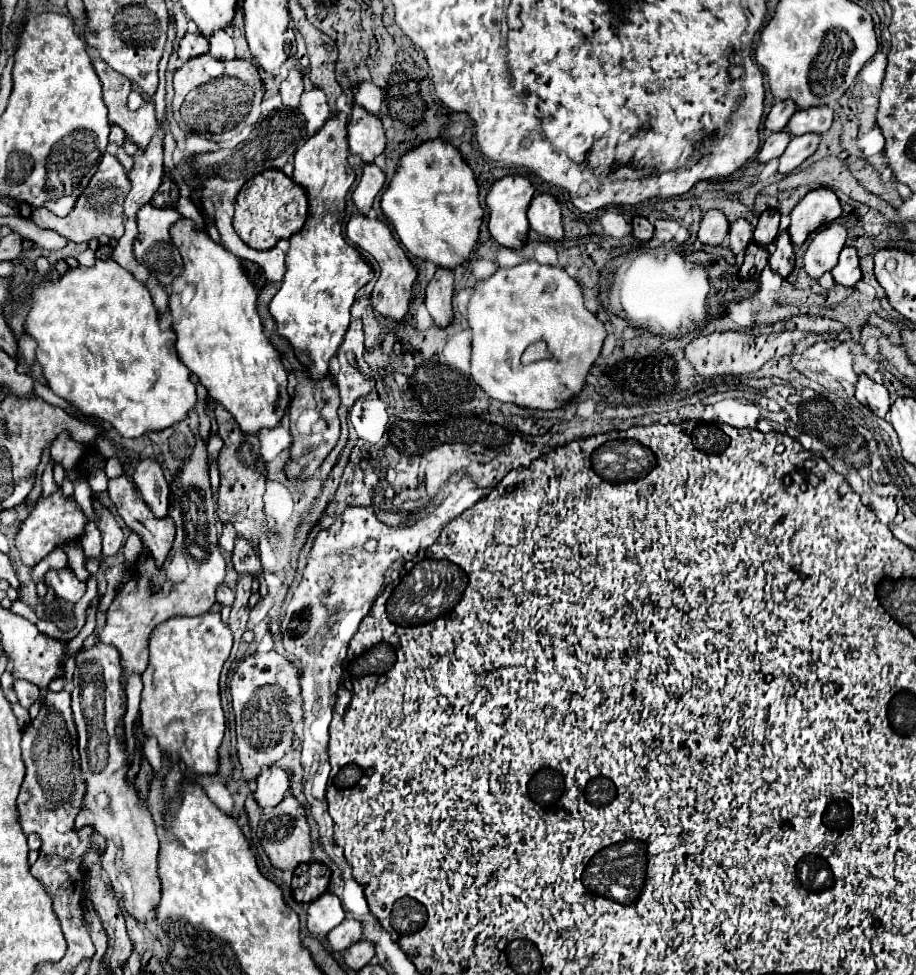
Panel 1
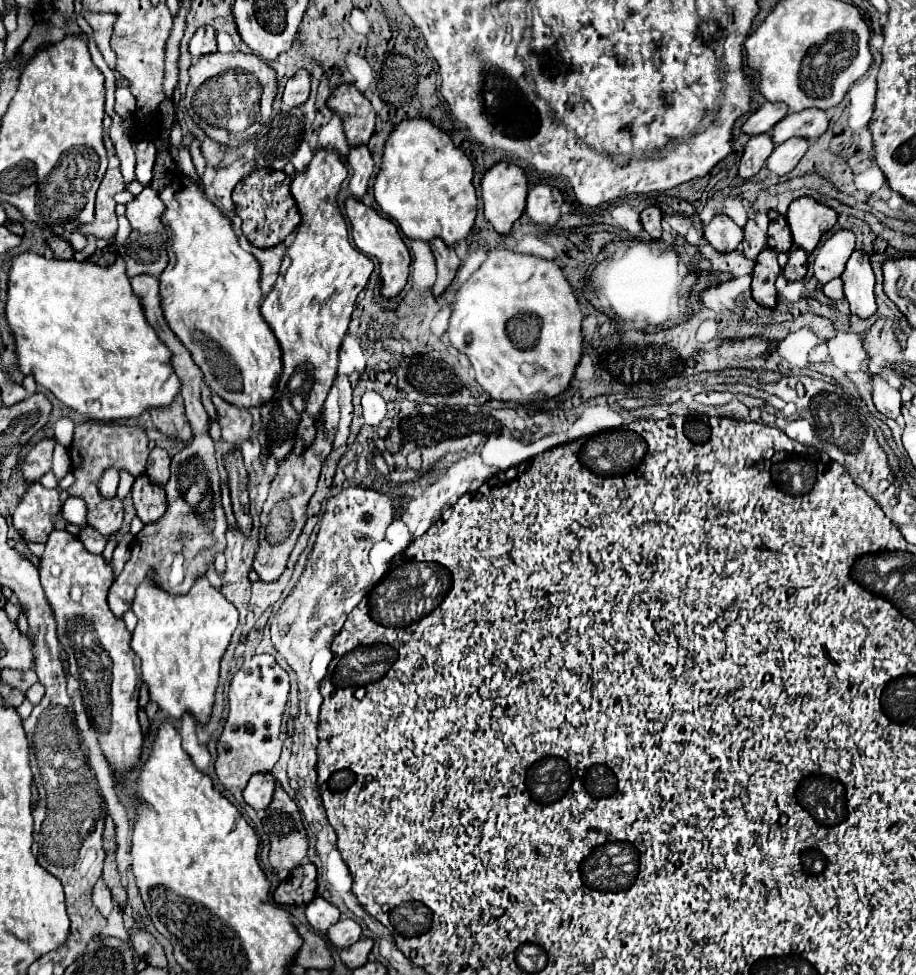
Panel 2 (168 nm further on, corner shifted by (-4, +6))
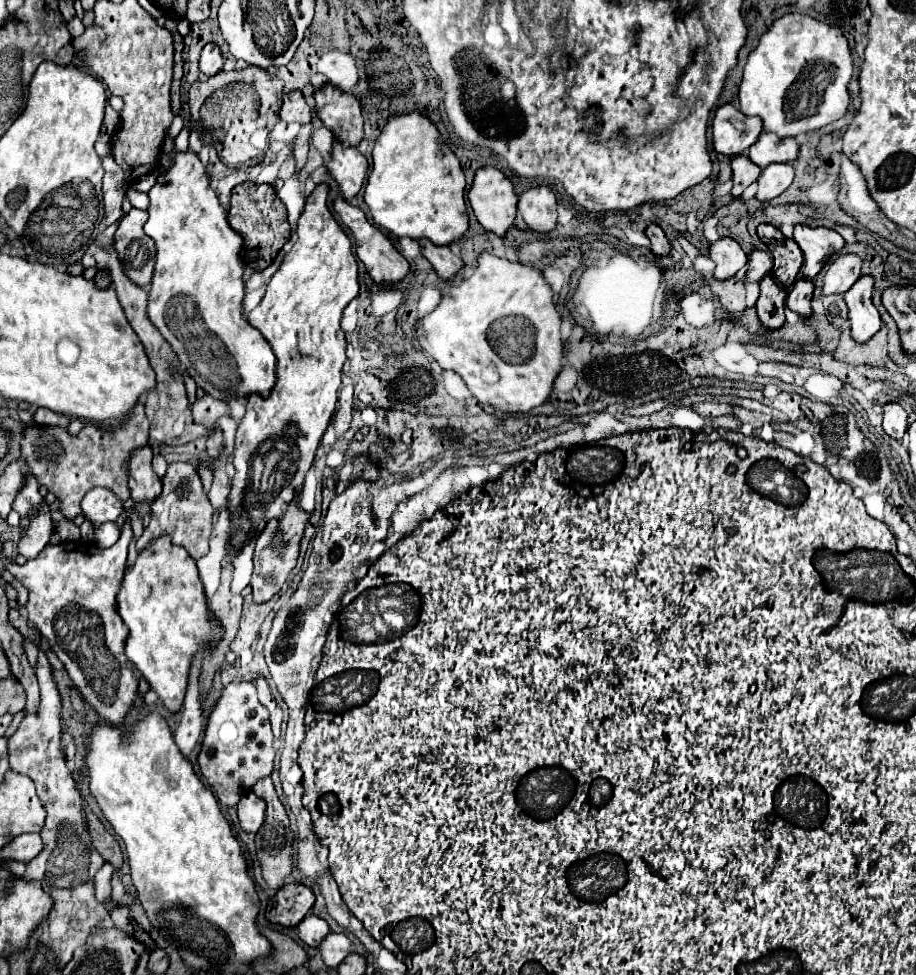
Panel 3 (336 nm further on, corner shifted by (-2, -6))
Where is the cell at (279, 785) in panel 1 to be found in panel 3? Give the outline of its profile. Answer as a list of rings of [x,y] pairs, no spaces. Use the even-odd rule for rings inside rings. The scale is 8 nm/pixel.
[[[248,792],[246,796],[242,796],[242,800],[238,802],[238,818],[240,818],[240,826],[246,832],[256,832],[262,822],[264,822],[264,814],[266,814],[266,802],[262,798],[258,798],[254,792]]]

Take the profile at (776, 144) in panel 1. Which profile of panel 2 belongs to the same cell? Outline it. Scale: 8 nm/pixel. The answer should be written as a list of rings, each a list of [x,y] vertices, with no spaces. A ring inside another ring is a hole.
[[[768,134],[752,136],[744,146],[744,154],[738,164],[738,176],[752,178],[754,174],[758,174],[758,170],[764,166],[766,158],[772,154],[772,150],[774,150],[774,144],[772,144],[772,140],[768,140]]]

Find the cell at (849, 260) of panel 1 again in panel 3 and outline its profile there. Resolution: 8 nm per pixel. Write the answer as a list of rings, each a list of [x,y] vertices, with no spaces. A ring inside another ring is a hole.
[[[860,276],[854,286],[844,294],[846,306],[850,310],[852,338],[856,342],[870,340],[882,326],[880,314],[872,304],[872,276]]]

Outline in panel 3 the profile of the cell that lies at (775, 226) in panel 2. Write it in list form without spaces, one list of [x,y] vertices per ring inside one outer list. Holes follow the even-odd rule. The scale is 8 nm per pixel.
[[[772,224],[758,226],[758,238],[762,238],[774,258],[774,276],[782,284],[794,284],[796,274],[802,266],[802,250],[792,238],[786,238]]]

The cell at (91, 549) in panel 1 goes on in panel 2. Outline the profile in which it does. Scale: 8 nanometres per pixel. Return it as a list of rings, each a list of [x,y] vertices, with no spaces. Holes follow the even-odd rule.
[[[68,498],[66,504],[62,506],[62,516],[64,520],[72,524],[84,524],[86,522],[86,504],[76,498]]]

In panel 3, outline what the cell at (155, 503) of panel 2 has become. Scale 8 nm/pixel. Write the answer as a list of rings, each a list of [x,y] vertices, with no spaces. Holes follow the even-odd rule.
[[[150,446],[138,448],[130,458],[130,492],[134,502],[152,502],[162,490],[160,478],[152,470]]]

